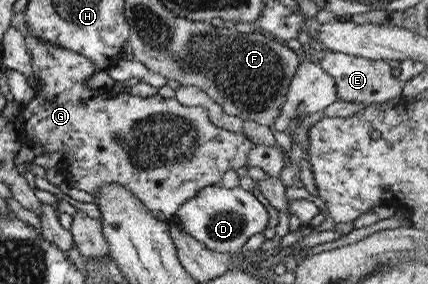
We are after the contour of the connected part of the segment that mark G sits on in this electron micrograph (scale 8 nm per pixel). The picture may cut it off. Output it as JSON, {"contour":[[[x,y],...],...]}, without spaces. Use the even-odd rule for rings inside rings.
{"contour":[[[26,31],[23,36],[38,82],[34,85],[34,97],[23,105],[19,114],[19,132],[28,145],[45,146],[45,154],[62,152],[64,157],[56,172],[62,172],[70,187],[94,197],[104,186],[117,185],[127,189],[148,212],[152,212],[151,216],[167,222],[174,219],[180,206],[194,198],[200,190],[220,183],[226,171],[244,166],[250,168],[245,163],[254,143],[243,132],[230,132],[212,124],[204,106],[184,106],[175,96],[164,98],[154,94],[144,98],[94,89],[88,82],[96,72],[100,72],[100,67],[92,61],[56,43],[42,41]]]}

